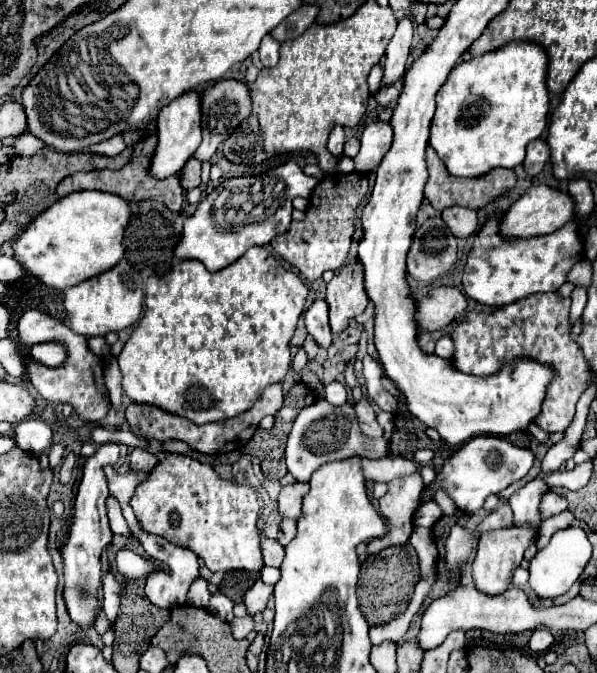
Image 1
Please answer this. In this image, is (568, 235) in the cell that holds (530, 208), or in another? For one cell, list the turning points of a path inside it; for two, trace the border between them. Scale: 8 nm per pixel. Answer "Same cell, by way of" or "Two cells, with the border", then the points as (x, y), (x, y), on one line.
Two cells, with the border (506, 213), (500, 225), (500, 231), (504, 235), (513, 238), (549, 235), (564, 227), (566, 223), (576, 221)

